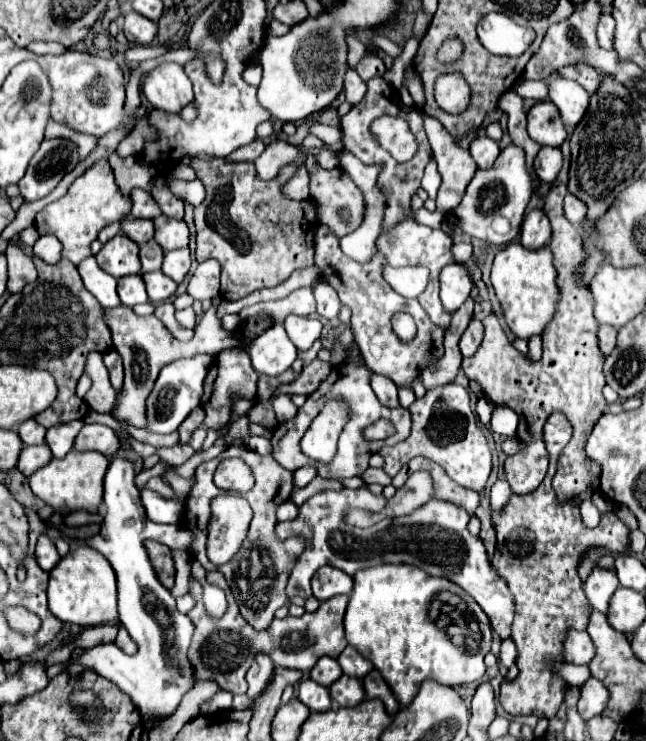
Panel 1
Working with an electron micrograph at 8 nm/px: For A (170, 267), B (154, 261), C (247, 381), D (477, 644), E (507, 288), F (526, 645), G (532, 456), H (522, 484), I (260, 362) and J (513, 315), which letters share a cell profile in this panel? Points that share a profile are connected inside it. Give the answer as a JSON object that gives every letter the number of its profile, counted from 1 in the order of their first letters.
{"A":1,"B":2,"C":3,"D":4,"E":5,"F":6,"G":7,"H":7,"I":8,"J":5}

